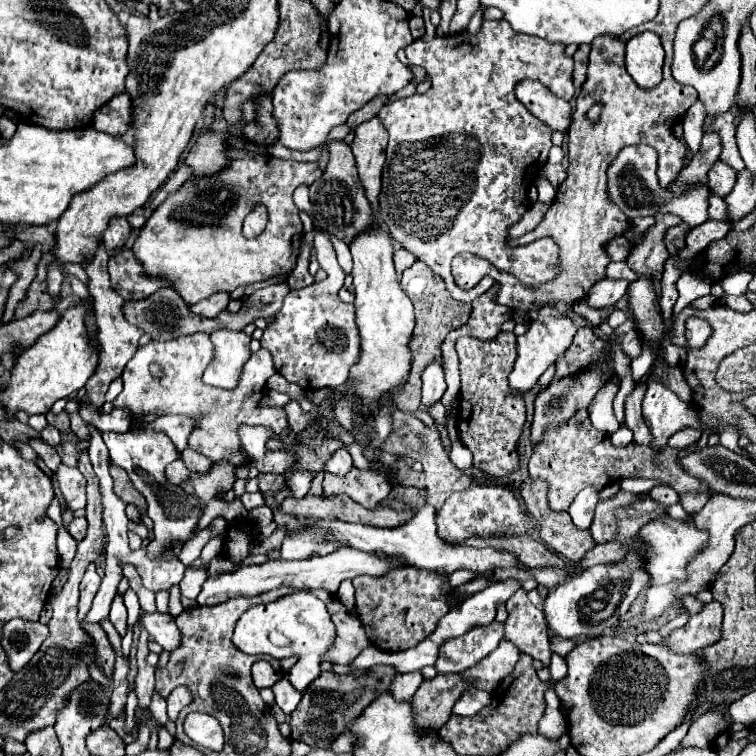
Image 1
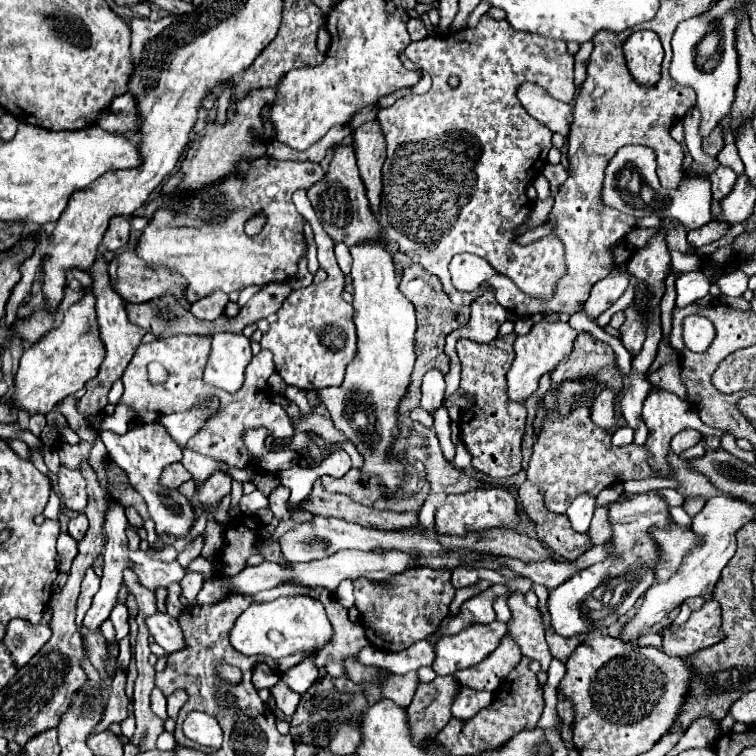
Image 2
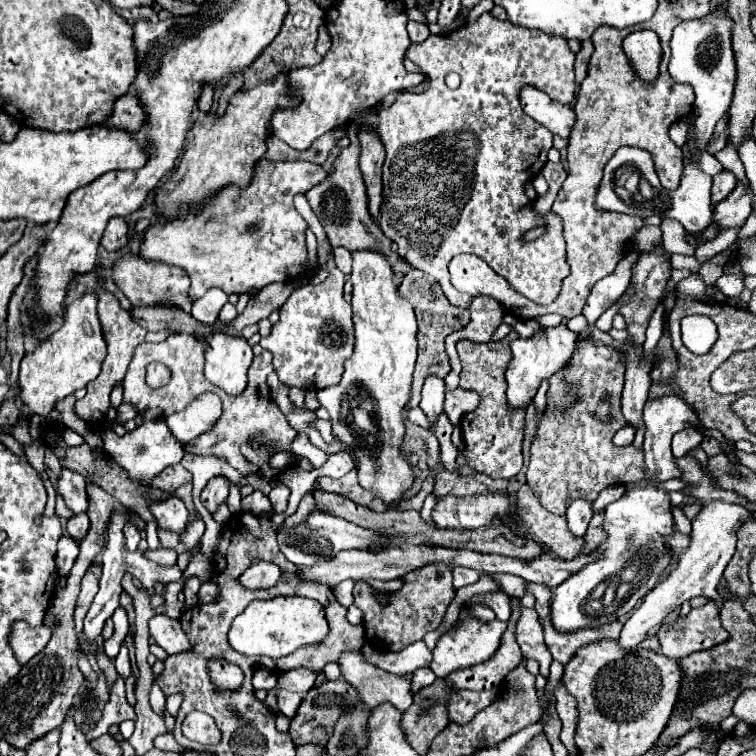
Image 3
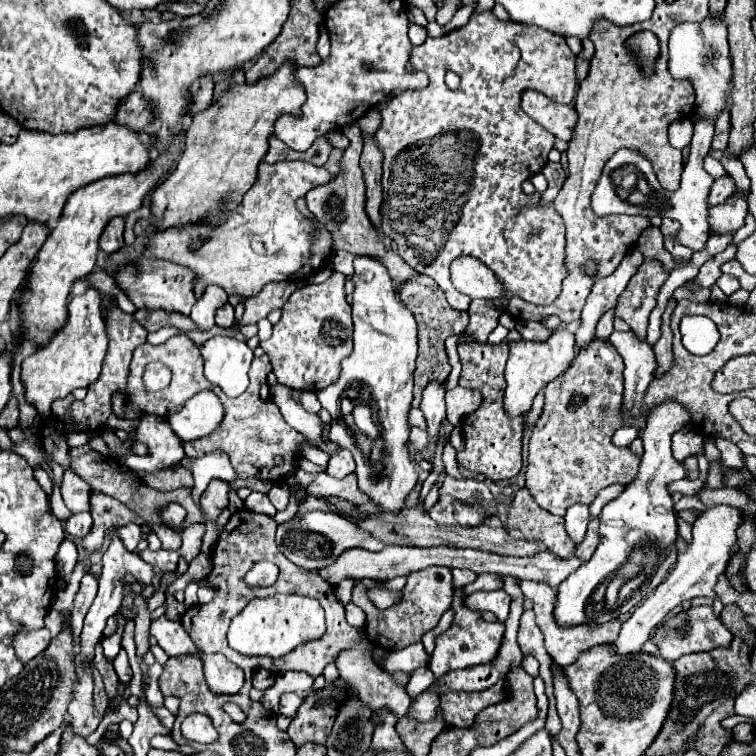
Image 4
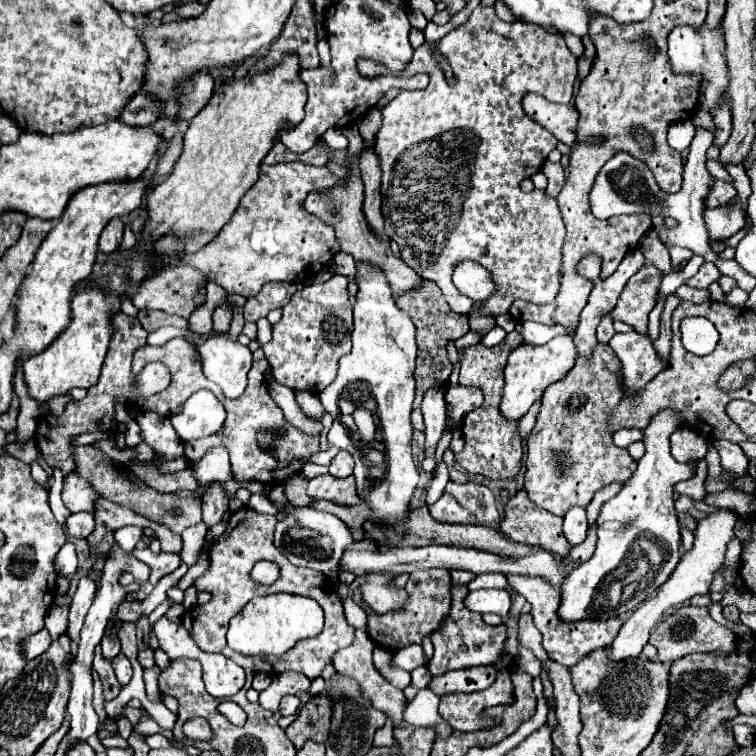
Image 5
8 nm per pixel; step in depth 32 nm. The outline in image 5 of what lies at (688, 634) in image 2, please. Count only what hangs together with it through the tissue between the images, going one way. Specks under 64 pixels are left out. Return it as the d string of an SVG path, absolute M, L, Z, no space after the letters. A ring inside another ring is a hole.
M682 606L680 610L676 610L672 616L666 616L654 630L650 636L650 644L656 646L658 650L658 658L664 664L672 664L674 660L686 656L686 654L694 654L694 652L732 652L732 644L734 644L734 634L732 630L724 628L722 624L718 624L716 620L712 620L710 610L708 608L696 608L696 606Z

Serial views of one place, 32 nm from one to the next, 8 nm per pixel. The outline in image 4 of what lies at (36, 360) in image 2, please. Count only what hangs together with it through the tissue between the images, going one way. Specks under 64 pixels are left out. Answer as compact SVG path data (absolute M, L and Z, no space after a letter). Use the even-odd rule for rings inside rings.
M88 288L82 296L74 296L68 304L68 320L48 344L40 346L22 362L22 386L26 402L32 404L42 418L52 414L52 402L72 394L76 388L86 388L100 376L100 366L106 356L106 328L100 316L100 294Z

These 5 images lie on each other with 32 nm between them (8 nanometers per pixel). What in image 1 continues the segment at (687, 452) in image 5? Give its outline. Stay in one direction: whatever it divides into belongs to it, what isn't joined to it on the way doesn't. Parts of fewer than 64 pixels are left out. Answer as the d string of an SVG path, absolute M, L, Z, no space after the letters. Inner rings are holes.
M682 428L682 430L678 430L676 434L670 436L668 445L672 448L682 450L682 448L686 448L686 446L698 441L700 434L702 434L702 432L696 430L696 428Z

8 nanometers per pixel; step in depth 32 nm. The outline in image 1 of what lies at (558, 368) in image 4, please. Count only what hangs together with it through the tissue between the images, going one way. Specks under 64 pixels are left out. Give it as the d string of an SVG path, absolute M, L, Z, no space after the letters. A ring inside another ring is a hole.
M540 316L538 320L532 320L526 334L518 336L518 358L512 374L508 376L512 388L516 388L520 394L532 388L536 380L546 372L546 368L554 364L560 354L564 354L564 348L568 348L574 334L576 334L576 324L572 316L546 316L544 320Z

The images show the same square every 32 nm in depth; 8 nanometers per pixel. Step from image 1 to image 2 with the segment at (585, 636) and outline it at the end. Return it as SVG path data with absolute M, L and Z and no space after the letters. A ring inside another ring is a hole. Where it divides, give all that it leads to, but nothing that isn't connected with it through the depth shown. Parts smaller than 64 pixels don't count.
M642 492L632 494L626 502L616 502L610 506L610 518L612 518L612 544L616 544L616 556L612 560L604 560L596 566L590 566L586 570L576 572L572 578L568 578L564 584L560 584L556 590L550 592L548 598L548 616L550 626L560 636L586 636L596 634L602 628L618 622L622 614L626 614L632 604L652 586L652 544L648 544L648 538L644 532L652 528L652 524L660 524L660 528L666 528L668 524L668 506L656 492Z

